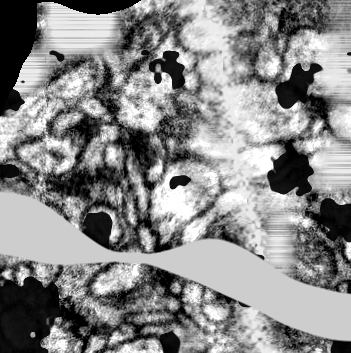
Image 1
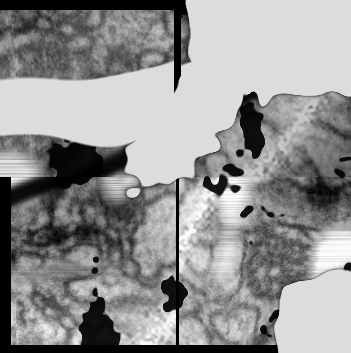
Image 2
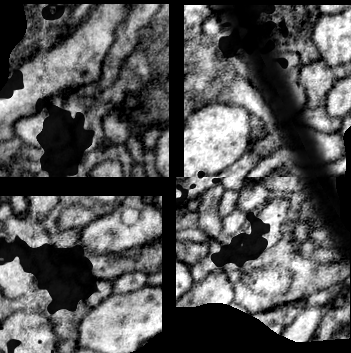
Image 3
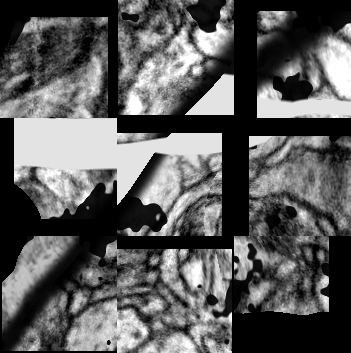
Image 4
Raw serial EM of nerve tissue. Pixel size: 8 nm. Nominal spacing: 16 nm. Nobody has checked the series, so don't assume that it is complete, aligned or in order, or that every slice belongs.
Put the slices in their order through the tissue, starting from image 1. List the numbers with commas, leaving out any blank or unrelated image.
1, 4, 2, 3

